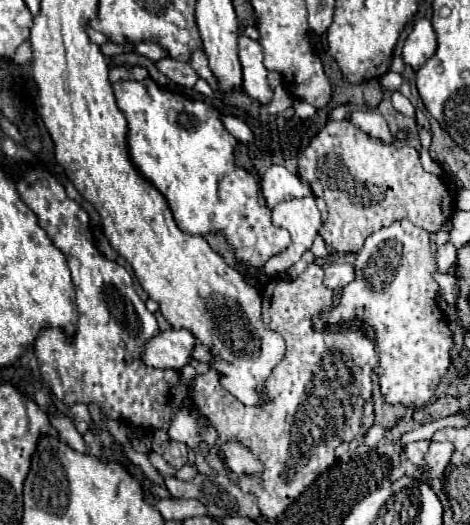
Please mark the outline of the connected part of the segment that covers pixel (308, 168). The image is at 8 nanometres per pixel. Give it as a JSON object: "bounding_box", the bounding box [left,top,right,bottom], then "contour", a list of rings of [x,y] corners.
{"bounding_box":[298,120,452,254],"contour":[[[330,120],[308,142],[298,158],[298,176],[310,184],[314,196],[326,202],[328,220],[320,234],[336,252],[358,254],[370,234],[402,218],[428,232],[438,232],[452,218],[450,188],[440,176],[422,168],[416,148],[384,144],[352,126],[350,120]]]}

